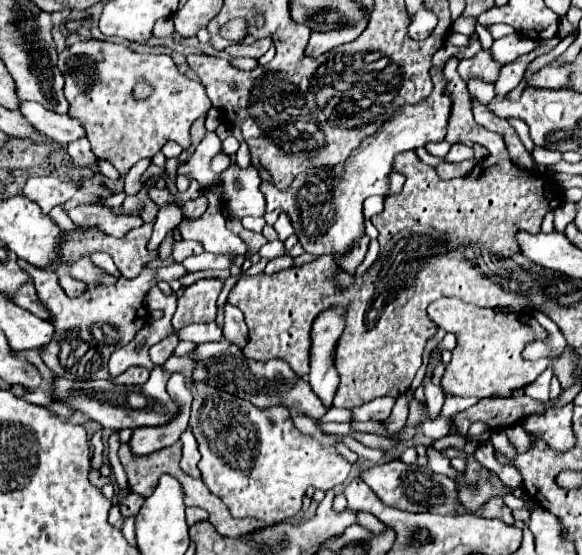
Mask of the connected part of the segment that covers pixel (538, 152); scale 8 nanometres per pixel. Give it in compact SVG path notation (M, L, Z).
M534 147L532 149L532 157L534 157L534 161L538 163L538 165L542 165L542 167L548 167L548 165L554 165L554 163L558 163L560 159L562 159L562 153L560 151L550 151L550 149L544 149L544 147Z

